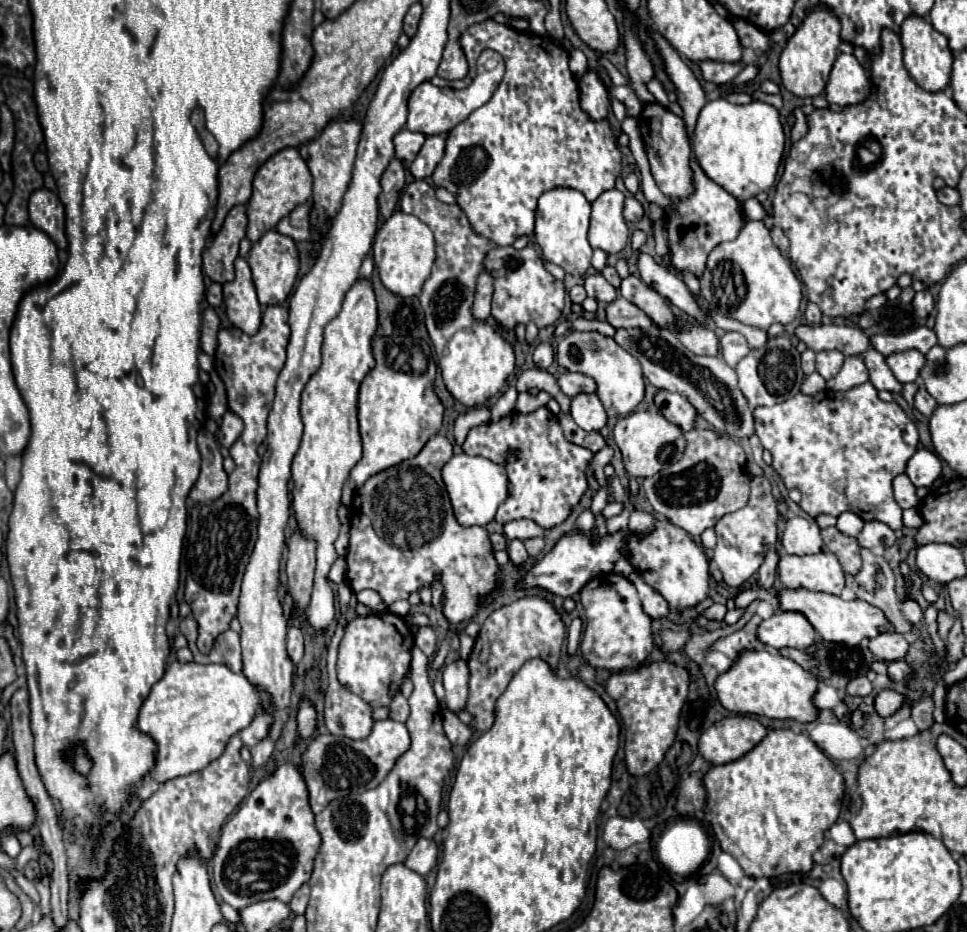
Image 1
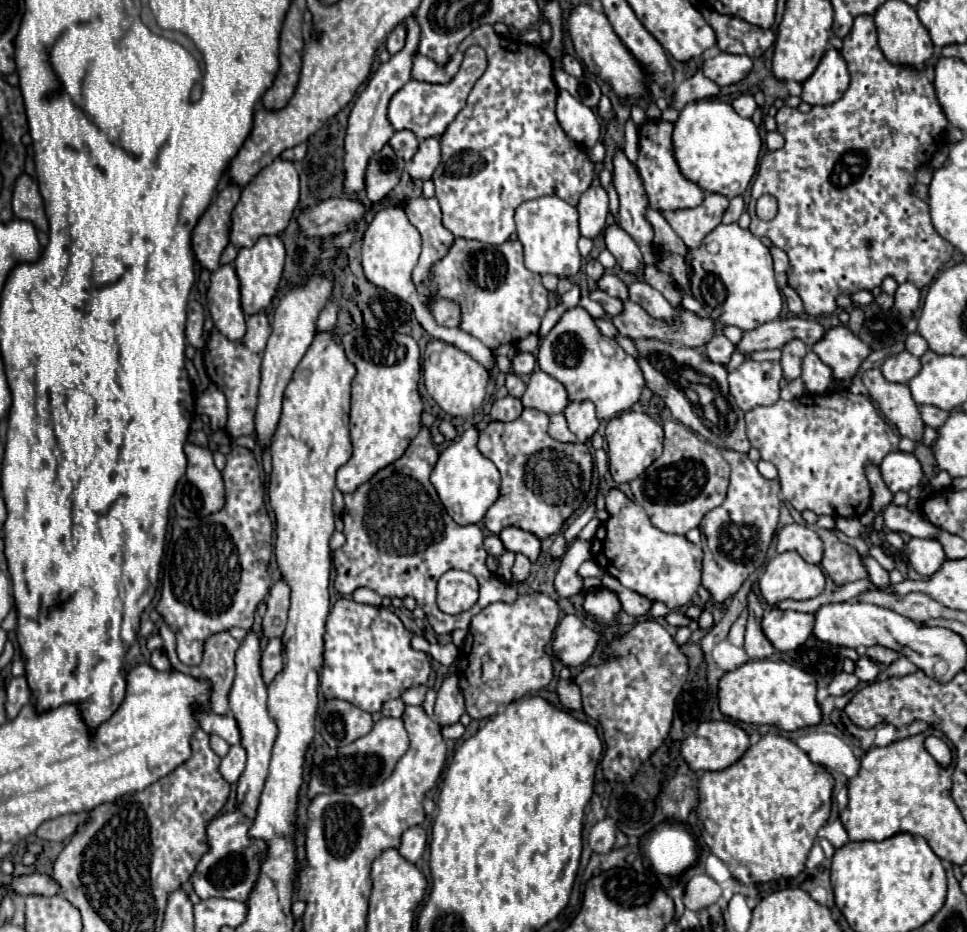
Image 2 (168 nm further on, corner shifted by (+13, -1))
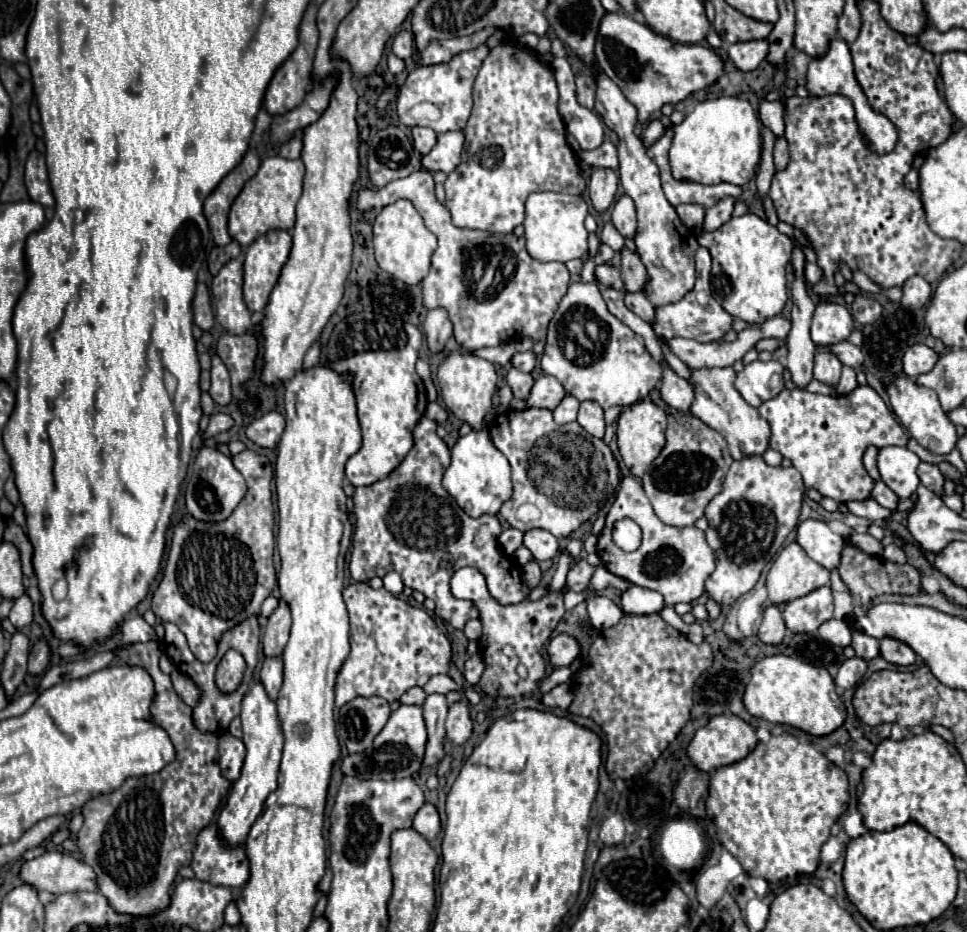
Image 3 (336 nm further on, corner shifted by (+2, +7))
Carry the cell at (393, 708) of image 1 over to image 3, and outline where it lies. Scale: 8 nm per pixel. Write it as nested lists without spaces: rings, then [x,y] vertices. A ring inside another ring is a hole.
[[[413,687],[413,689],[409,689],[409,691],[405,691],[403,695],[401,695],[401,703],[403,705],[421,705],[423,701],[425,701],[425,691],[421,689],[421,687]]]

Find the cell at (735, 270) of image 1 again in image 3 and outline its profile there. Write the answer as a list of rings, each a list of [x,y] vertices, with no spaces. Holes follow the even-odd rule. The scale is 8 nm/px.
[[[749,213],[741,217],[731,217],[723,227],[713,233],[701,233],[699,245],[707,247],[713,257],[711,269],[711,289],[713,299],[733,317],[743,319],[747,323],[761,323],[767,317],[779,315],[787,303],[787,277],[785,267],[791,263],[791,241],[787,235],[781,235],[777,227],[769,225],[765,219]]]

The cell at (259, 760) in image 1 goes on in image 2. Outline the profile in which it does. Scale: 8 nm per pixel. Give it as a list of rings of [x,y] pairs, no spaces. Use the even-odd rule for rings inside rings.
[[[234,745],[230,747],[228,755],[222,757],[222,763],[220,763],[220,775],[228,781],[228,783],[236,783],[236,779],[240,777],[240,771],[244,771],[244,749],[240,745]]]

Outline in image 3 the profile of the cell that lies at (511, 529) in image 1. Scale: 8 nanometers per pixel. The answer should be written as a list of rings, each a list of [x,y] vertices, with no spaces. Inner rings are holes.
[[[545,529],[525,531],[523,545],[533,553],[533,557],[535,557],[537,561],[553,559],[555,553],[559,553],[559,541],[557,541],[557,537],[553,537],[553,535],[551,535],[549,531],[545,531]]]

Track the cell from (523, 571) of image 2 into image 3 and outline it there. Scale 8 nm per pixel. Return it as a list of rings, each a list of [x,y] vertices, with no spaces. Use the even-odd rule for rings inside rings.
[[[535,559],[529,561],[527,565],[523,565],[523,581],[525,581],[525,585],[529,585],[531,589],[541,583],[541,569],[539,569],[539,565],[537,565]]]

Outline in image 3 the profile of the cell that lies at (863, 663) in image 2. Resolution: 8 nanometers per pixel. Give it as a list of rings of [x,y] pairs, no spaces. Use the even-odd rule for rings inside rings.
[[[853,631],[851,647],[855,649],[857,657],[861,657],[865,661],[871,661],[871,659],[875,659],[879,655],[879,643],[873,637],[869,637],[869,635],[861,633],[861,631]]]

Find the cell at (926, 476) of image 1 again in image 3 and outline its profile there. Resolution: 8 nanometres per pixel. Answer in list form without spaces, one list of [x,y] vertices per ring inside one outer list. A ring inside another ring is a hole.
[[[883,447],[877,457],[881,479],[899,497],[910,497],[919,485],[917,467],[921,459],[907,447]]]

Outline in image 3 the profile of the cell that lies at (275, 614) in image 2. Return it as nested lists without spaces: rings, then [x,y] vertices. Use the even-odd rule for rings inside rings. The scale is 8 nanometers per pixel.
[[[279,599],[279,607],[271,613],[263,633],[263,653],[267,657],[283,653],[283,647],[287,645],[289,639],[289,627],[291,627],[289,607],[287,603],[283,603],[283,599]]]

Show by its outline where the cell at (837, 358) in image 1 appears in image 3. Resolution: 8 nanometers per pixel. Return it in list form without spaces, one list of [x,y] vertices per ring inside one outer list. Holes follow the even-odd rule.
[[[819,351],[815,353],[815,369],[813,375],[817,381],[835,387],[839,383],[841,375],[841,361],[831,353],[831,351]]]

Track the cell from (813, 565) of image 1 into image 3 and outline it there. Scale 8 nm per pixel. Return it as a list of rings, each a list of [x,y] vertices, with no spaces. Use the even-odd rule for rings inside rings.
[[[789,543],[767,573],[769,601],[779,605],[829,585],[831,573],[815,563],[799,543]]]

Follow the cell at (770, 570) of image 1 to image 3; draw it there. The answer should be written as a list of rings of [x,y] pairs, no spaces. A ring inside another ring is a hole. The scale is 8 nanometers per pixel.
[[[767,605],[763,611],[763,621],[759,625],[759,639],[765,645],[779,645],[783,641],[785,635],[785,623],[783,623],[783,615],[779,611],[777,605]]]

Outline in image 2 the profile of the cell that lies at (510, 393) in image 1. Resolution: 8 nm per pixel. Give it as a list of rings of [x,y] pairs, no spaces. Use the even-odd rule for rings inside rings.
[[[472,427],[458,441],[448,445],[440,453],[440,459],[430,477],[446,513],[458,525],[480,523],[482,517],[486,515],[486,511],[490,509],[490,505],[500,495],[500,473],[498,473],[496,465],[478,451],[476,443],[478,443],[478,431],[476,431],[476,427]]]

